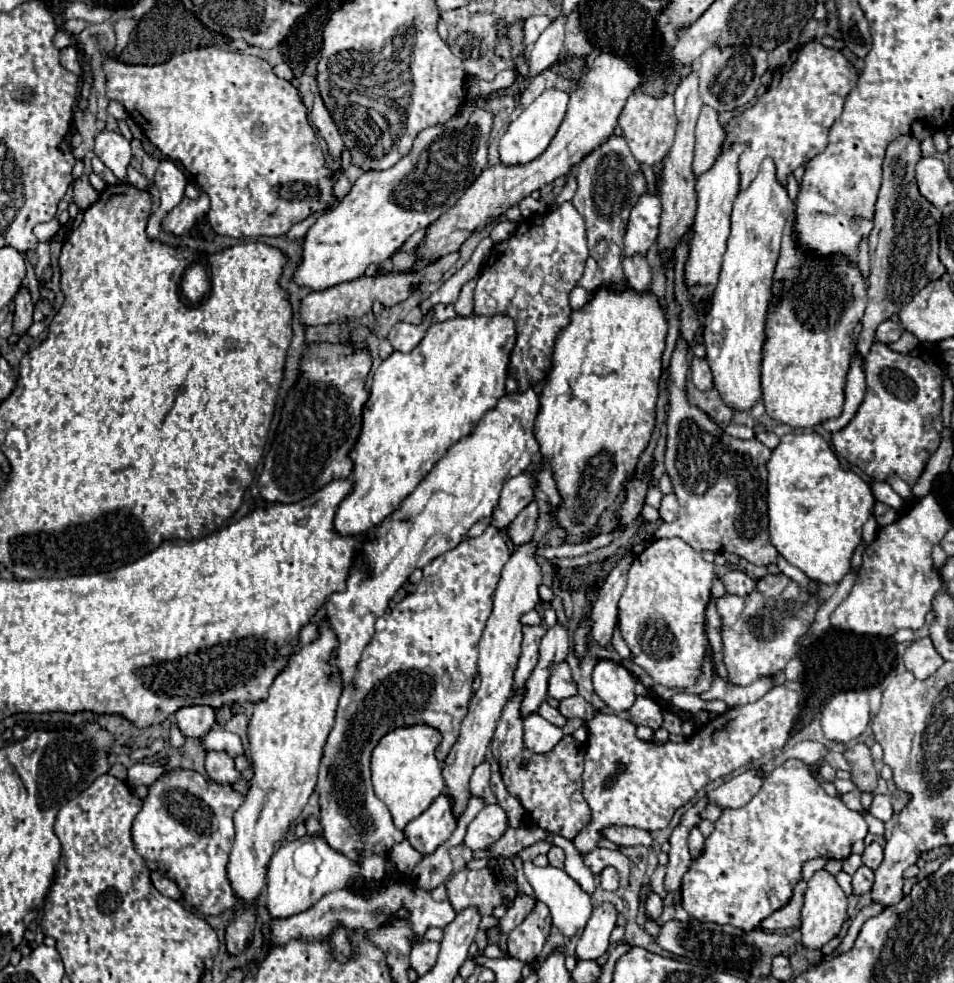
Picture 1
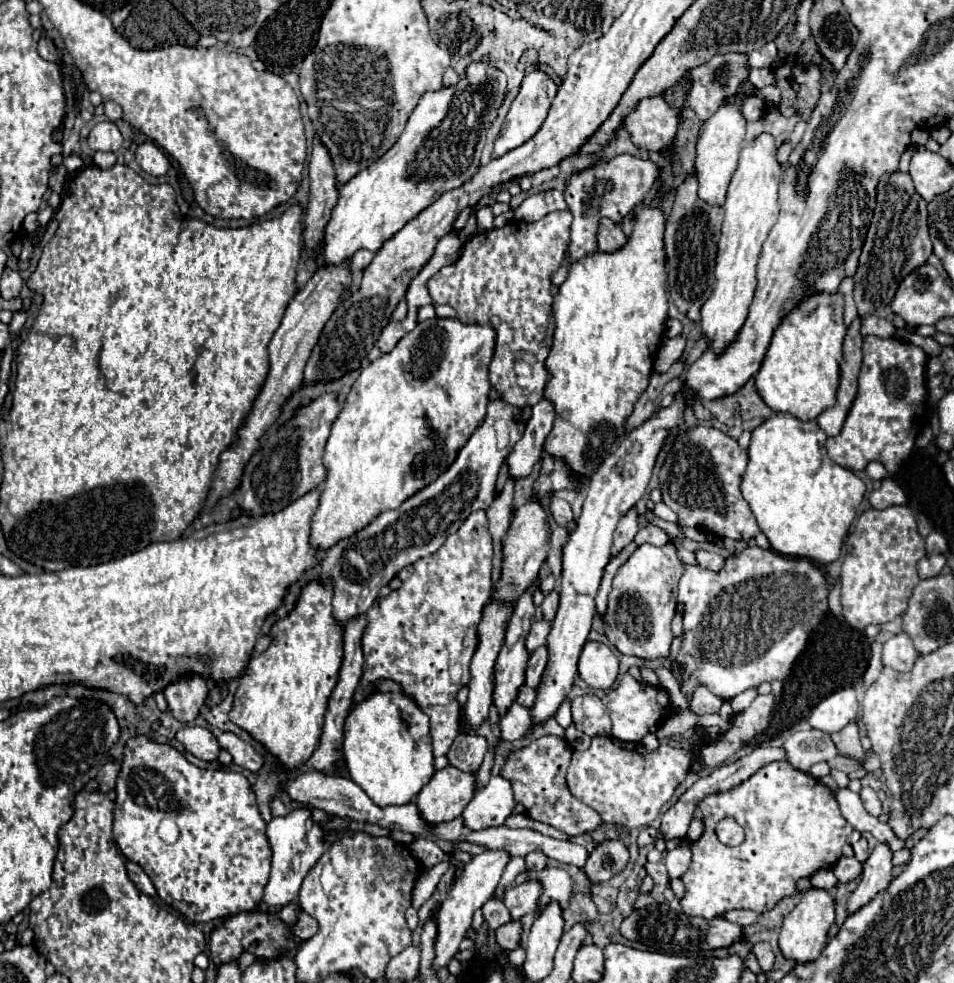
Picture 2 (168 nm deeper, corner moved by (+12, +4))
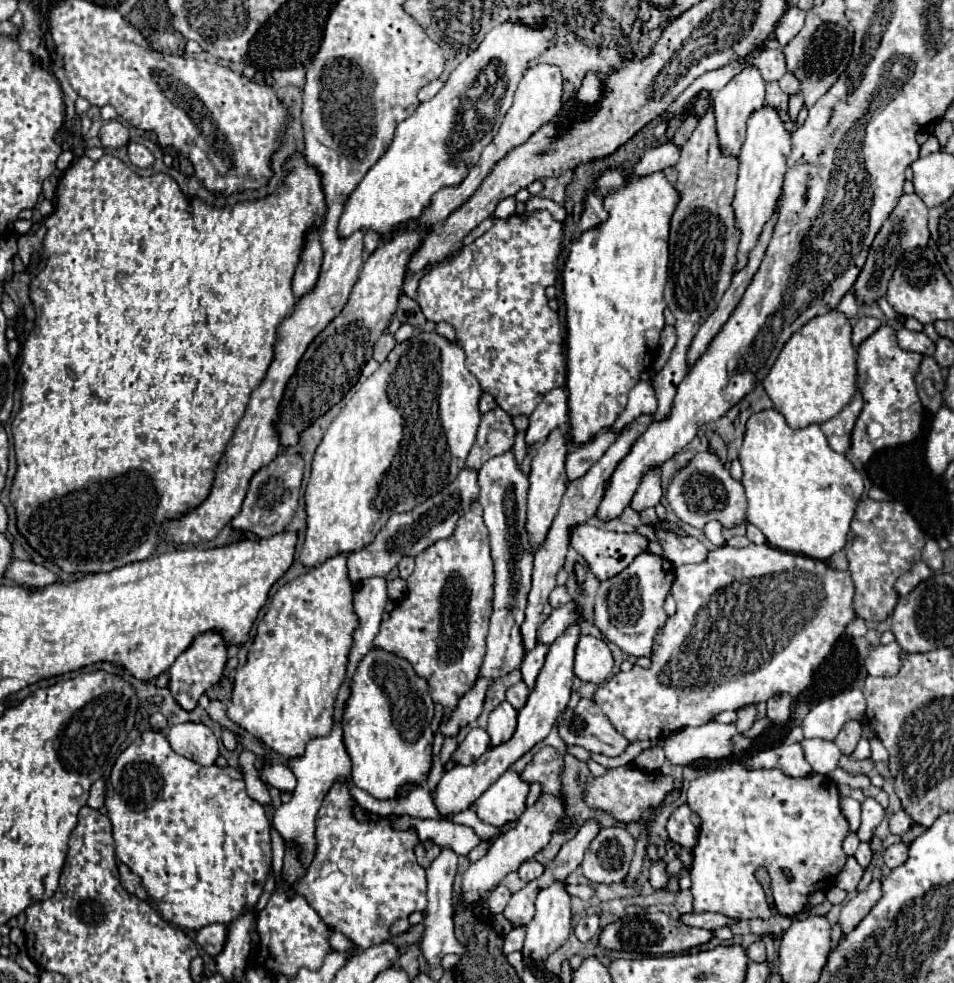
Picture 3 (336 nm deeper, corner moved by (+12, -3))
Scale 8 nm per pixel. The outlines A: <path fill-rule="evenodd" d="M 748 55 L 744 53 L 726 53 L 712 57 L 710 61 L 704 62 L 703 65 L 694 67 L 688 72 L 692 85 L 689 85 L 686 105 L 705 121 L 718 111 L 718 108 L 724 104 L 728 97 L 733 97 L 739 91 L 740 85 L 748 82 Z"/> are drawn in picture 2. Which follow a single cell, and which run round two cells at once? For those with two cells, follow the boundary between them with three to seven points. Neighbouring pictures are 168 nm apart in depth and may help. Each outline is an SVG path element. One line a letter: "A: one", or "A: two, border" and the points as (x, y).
A: one

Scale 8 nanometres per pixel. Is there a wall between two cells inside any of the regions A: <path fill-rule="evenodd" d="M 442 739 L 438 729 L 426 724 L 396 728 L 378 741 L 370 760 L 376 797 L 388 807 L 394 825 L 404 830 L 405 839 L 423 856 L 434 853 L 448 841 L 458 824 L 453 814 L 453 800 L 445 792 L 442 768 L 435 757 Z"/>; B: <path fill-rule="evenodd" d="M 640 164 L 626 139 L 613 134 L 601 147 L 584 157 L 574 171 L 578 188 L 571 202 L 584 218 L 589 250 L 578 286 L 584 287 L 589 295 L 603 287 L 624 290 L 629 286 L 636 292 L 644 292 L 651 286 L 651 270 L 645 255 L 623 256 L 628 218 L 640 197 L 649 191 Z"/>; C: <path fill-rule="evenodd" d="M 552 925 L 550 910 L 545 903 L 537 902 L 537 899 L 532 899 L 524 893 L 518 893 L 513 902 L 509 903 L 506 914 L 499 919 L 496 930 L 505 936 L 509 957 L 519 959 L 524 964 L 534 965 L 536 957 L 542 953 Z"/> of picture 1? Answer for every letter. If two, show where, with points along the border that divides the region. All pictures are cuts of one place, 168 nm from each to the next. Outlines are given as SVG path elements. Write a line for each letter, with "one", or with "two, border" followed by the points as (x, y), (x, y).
A: two, border (444, 792), (438, 794), (420, 814), (402, 829)
B: two, border (623, 256), (621, 258), (621, 267), (627, 285)
C: two, border (536, 901), (527, 915), (509, 933), (504, 935)

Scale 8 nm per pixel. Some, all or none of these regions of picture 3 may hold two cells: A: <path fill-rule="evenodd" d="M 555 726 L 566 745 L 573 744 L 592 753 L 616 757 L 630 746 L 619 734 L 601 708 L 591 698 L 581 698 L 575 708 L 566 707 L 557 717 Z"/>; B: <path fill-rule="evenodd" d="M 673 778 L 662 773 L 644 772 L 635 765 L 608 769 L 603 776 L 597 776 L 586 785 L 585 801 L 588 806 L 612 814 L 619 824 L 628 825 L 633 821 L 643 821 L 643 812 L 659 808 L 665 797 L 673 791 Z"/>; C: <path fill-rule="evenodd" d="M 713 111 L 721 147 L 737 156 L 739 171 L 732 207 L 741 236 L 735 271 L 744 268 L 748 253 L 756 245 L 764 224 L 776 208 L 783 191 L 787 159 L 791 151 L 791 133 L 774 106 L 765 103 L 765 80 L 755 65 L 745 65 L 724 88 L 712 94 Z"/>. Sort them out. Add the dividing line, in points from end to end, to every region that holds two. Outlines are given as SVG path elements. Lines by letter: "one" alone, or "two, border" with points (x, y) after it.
A: one
B: one
C: two, border (763, 104), (745, 121), (746, 131), (738, 157)

